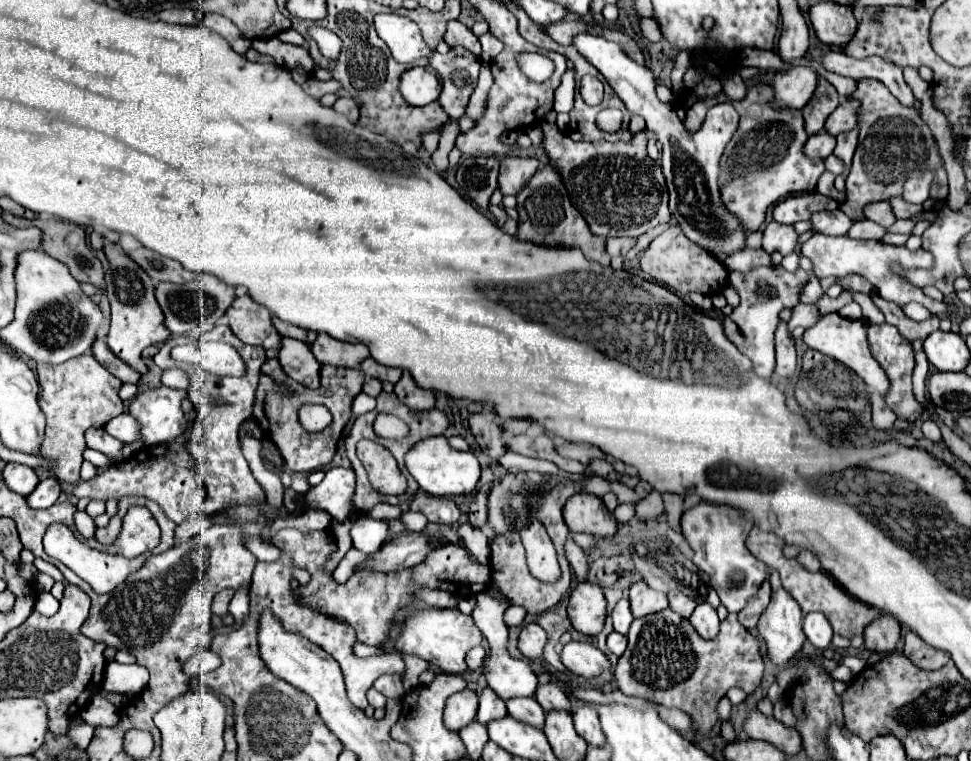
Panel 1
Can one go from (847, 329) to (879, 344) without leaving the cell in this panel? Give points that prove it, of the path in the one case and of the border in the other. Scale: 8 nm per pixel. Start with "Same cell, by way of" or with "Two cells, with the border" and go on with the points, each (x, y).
Two cells, with the border (868, 324), (867, 340), (870, 351), (874, 359), (880, 363), (889, 379), (888, 392), (883, 396)

